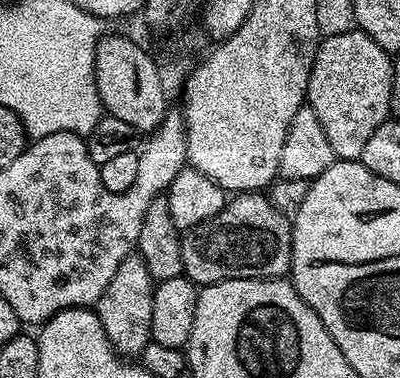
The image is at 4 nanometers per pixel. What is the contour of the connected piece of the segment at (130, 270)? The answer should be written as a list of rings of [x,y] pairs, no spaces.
[[[138,255],[126,257],[117,267],[117,275],[109,279],[109,287],[99,296],[93,308],[105,327],[105,335],[115,352],[127,359],[135,359],[142,354],[143,348],[151,340],[151,316],[153,315],[153,295],[155,285],[145,267],[145,259]]]

